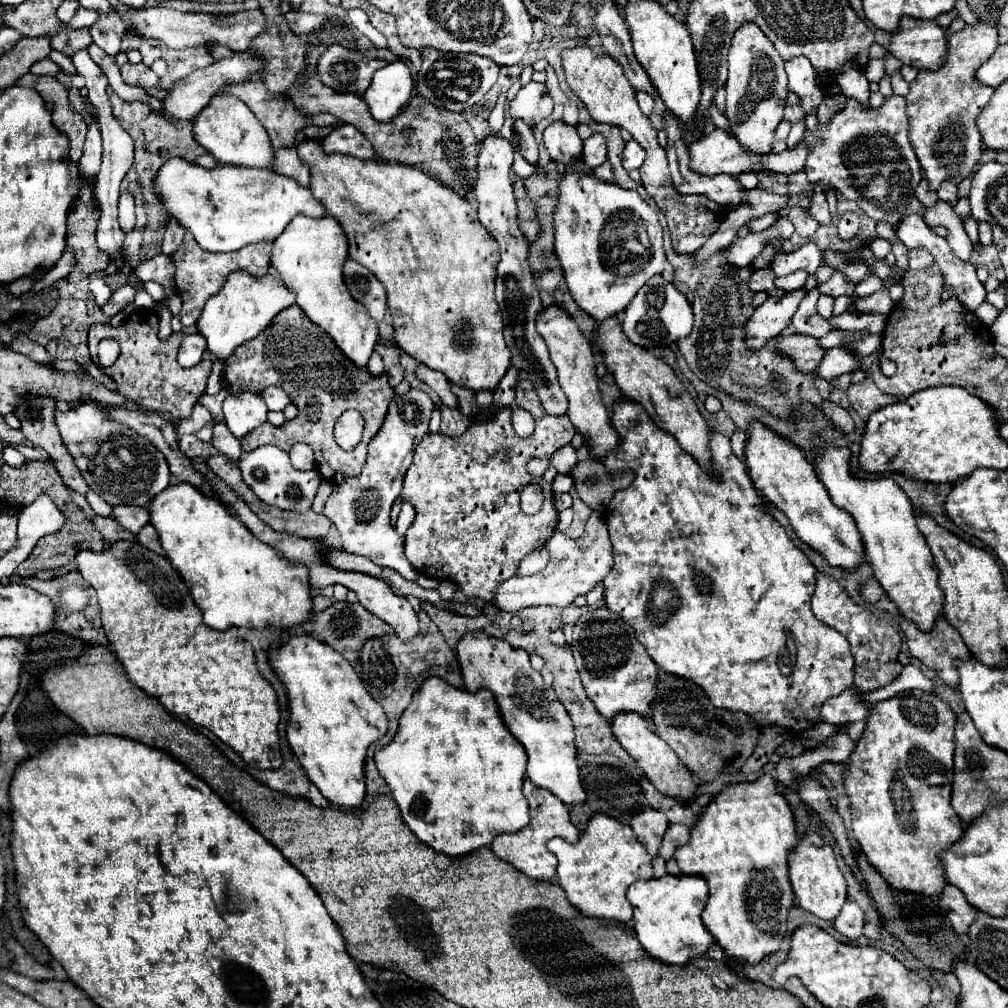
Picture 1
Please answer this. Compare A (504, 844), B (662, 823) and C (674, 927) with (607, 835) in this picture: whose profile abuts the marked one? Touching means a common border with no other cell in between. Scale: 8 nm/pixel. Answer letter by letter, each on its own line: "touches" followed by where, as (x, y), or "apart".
A: touches (555, 855)
B: touches (639, 841)
C: touches (627, 897)

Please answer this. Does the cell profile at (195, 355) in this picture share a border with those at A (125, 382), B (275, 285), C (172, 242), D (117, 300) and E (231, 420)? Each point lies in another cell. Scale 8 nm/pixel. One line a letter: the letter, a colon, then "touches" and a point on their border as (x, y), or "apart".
A: touches (177, 359)
B: touches (203, 338)
C: apart
D: apart
E: apart

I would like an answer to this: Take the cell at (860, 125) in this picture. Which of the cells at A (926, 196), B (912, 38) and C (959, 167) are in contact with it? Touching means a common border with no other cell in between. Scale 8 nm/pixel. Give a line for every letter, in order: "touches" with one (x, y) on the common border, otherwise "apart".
A: touches (917, 186)
B: apart
C: touches (909, 138)

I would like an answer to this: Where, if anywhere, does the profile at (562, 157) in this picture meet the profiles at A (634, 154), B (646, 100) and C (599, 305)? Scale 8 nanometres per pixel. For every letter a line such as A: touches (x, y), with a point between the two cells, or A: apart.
A: apart
B: apart
C: touches (571, 164)

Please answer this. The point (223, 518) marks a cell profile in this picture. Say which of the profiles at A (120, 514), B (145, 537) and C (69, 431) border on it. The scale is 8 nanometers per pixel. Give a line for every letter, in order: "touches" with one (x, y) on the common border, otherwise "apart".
A: touches (149, 515)
B: touches (158, 537)
C: touches (158, 494)

